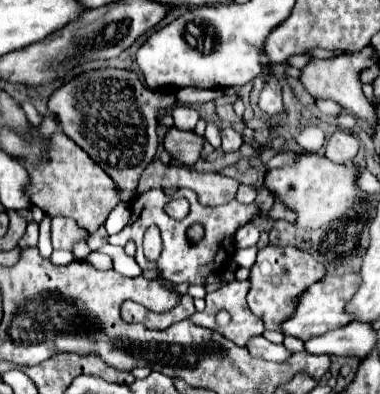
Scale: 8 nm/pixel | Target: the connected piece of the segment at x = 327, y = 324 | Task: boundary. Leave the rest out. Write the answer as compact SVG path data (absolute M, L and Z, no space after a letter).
M349 273L349 275L327 275L323 281L311 285L301 295L295 315L281 325L283 331L285 331L285 335L293 335L293 337L299 337L301 341L309 341L315 335L323 335L327 331L333 331L337 327L345 327L351 321L355 321L349 315L349 311L347 311L347 303L357 293L359 285L361 285L361 275L357 275L357 273Z

